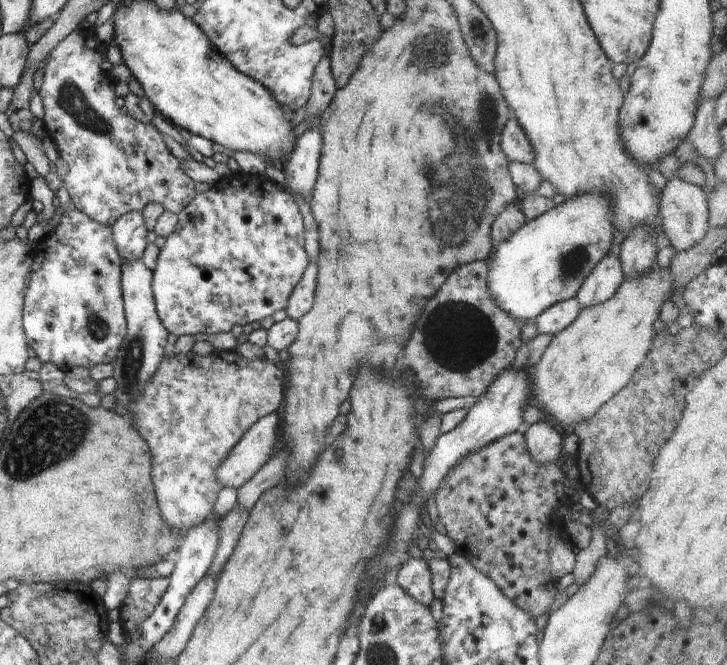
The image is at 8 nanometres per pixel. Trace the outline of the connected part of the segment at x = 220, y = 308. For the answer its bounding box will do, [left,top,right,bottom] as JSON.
[151,174,309,338]

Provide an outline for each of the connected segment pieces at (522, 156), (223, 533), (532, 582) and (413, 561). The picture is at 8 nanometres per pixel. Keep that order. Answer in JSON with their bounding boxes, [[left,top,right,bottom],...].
[[501,118,535,164],[207,502,249,577],[434,431,568,618],[393,556,435,608]]

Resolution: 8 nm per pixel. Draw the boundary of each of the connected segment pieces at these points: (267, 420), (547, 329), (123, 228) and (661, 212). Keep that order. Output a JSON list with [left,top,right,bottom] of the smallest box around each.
[[216,414,278,487],[536,298,581,335],[111,212,147,262],[658,177,709,251]]

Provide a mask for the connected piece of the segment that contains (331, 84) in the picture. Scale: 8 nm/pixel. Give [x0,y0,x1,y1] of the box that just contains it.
[306,56,337,117]

